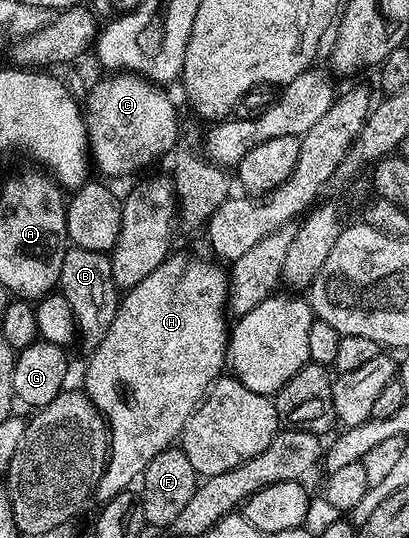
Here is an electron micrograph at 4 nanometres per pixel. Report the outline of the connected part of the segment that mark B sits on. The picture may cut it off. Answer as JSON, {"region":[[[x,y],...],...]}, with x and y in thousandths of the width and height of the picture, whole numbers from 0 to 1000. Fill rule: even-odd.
{"region":[[[169,459],[152,481],[152,511],[142,532],[186,586],[193,625],[218,645],[249,638],[284,574],[293,569],[296,546],[274,517],[274,481],[264,470],[210,467]]]}

